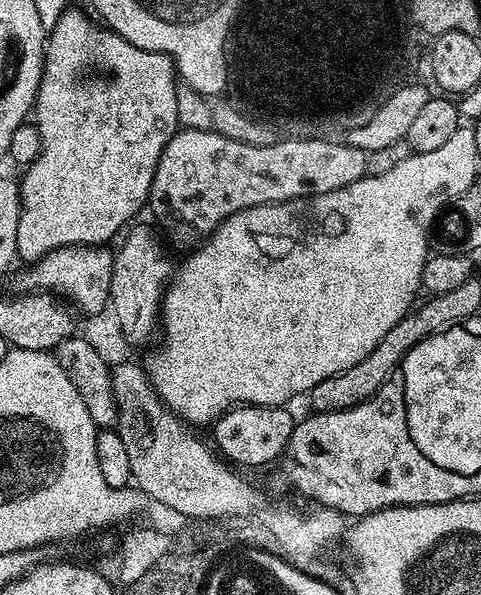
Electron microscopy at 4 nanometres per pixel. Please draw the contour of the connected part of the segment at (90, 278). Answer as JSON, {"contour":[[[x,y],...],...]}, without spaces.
{"contour":[[[107,245],[53,249],[53,253],[45,253],[45,257],[26,268],[22,290],[27,293],[50,291],[70,301],[80,312],[93,315],[109,300],[114,259],[112,248]]]}

